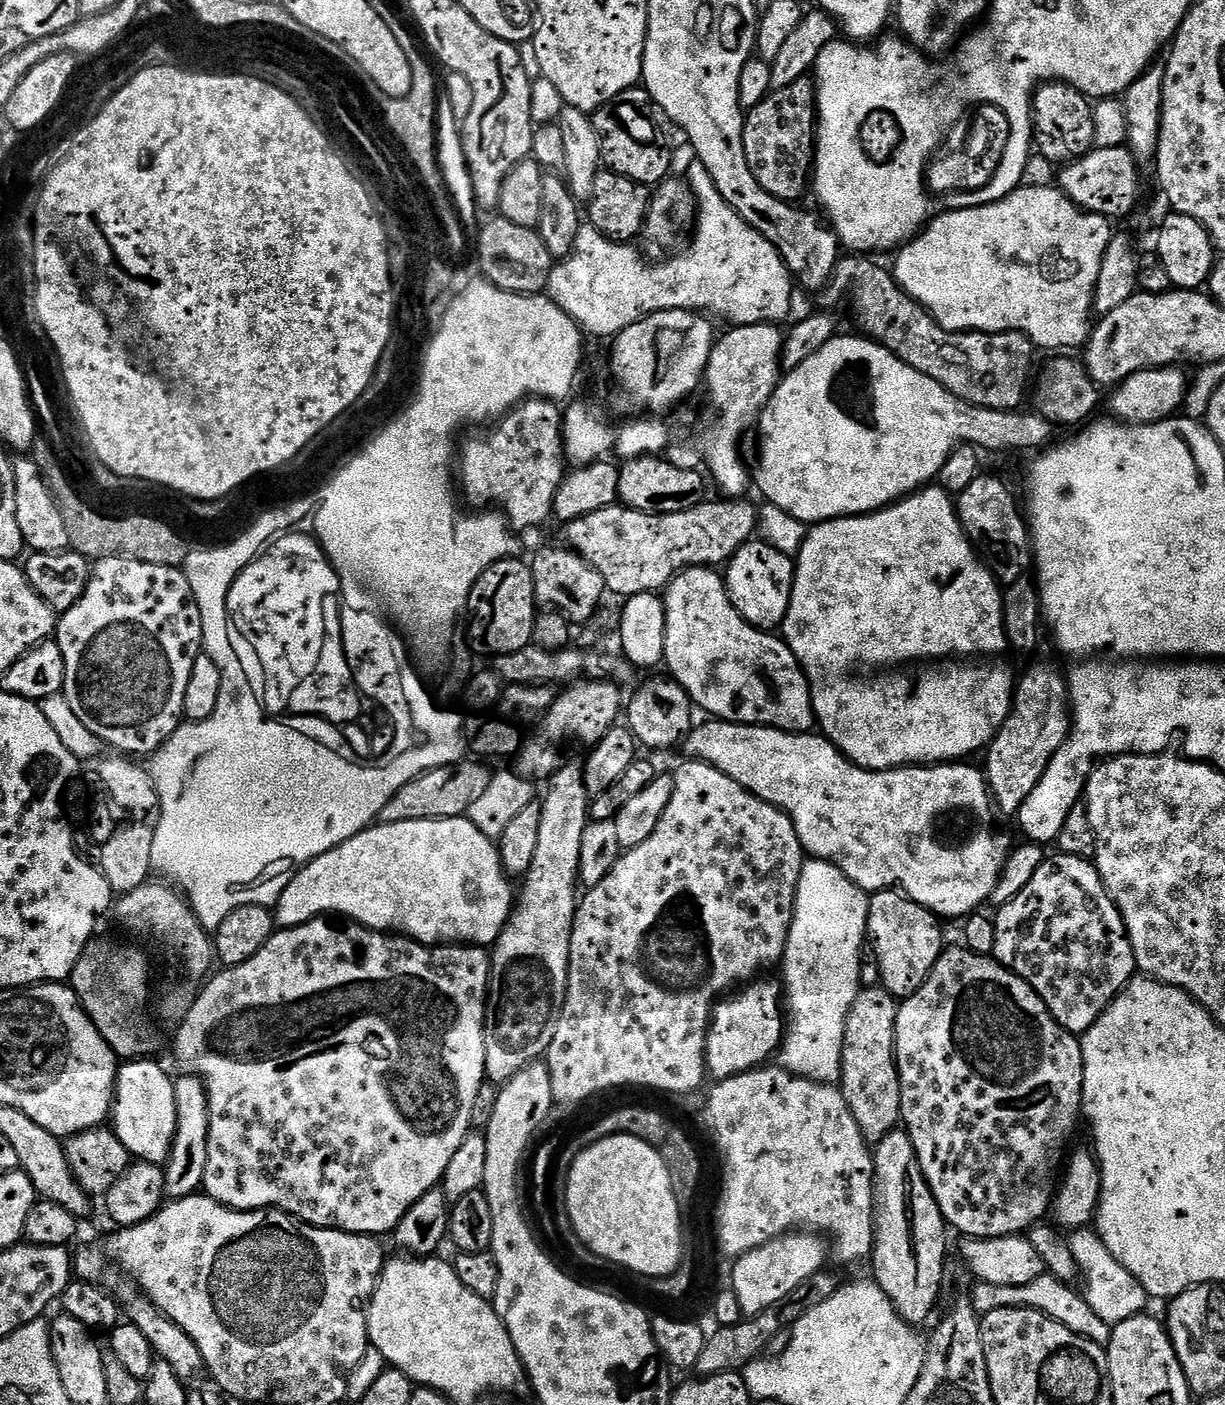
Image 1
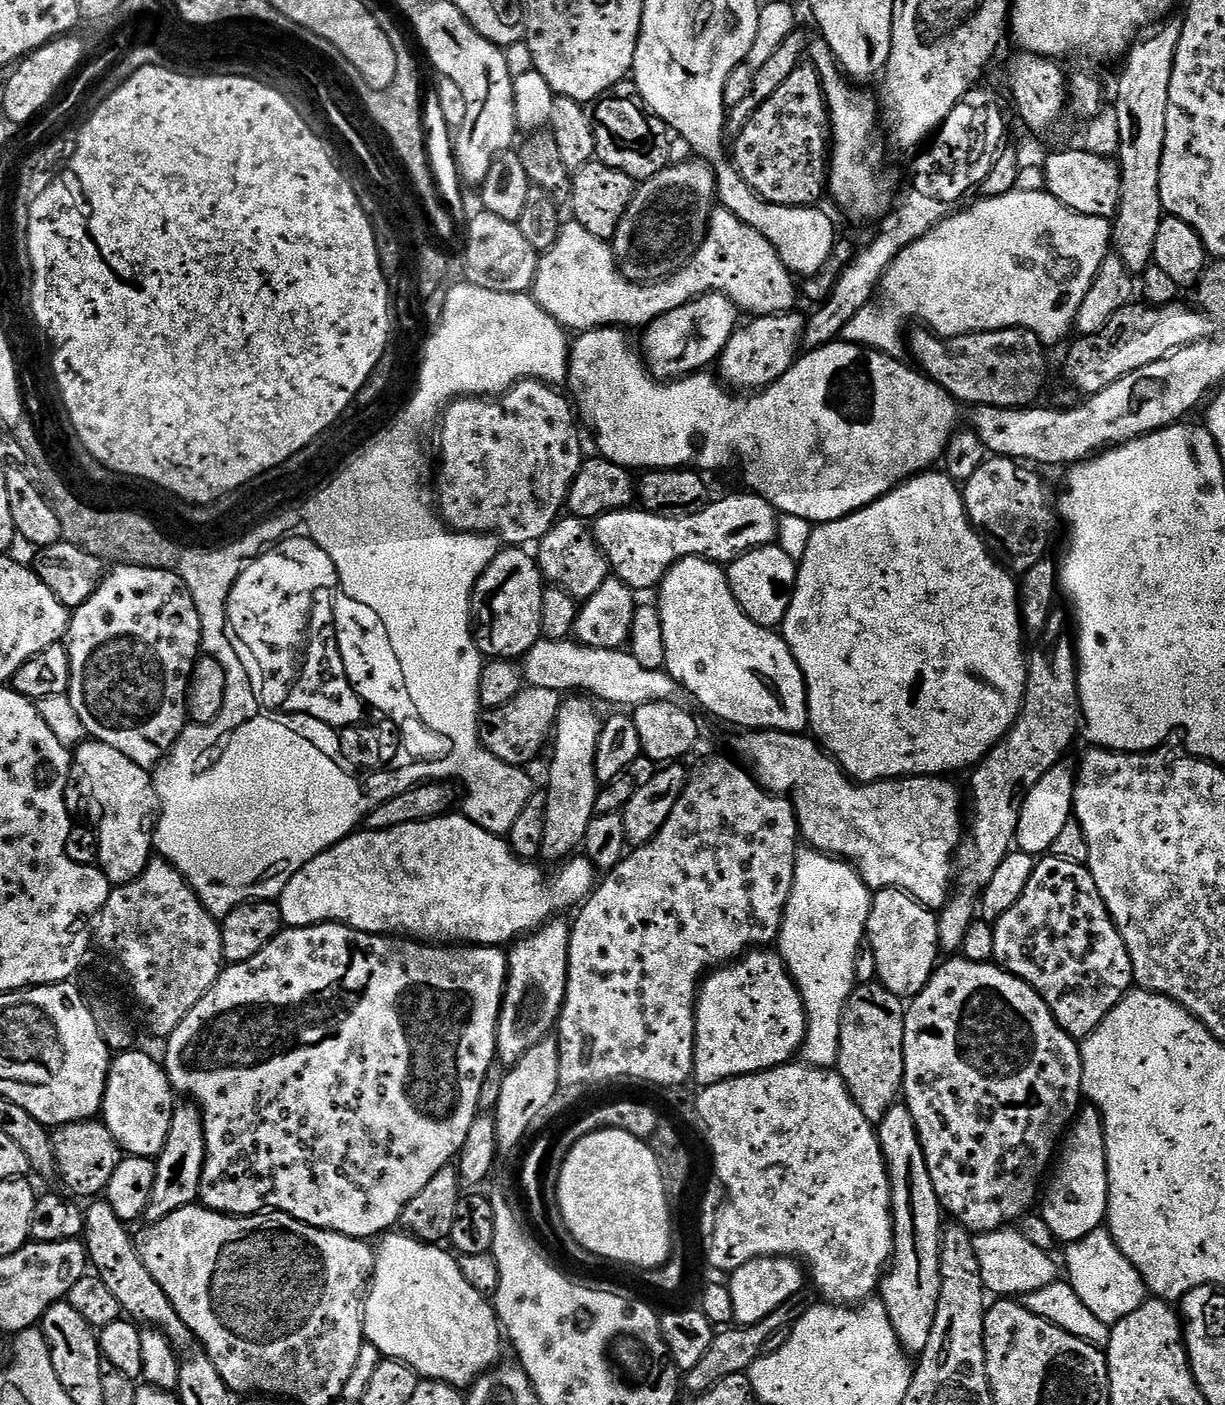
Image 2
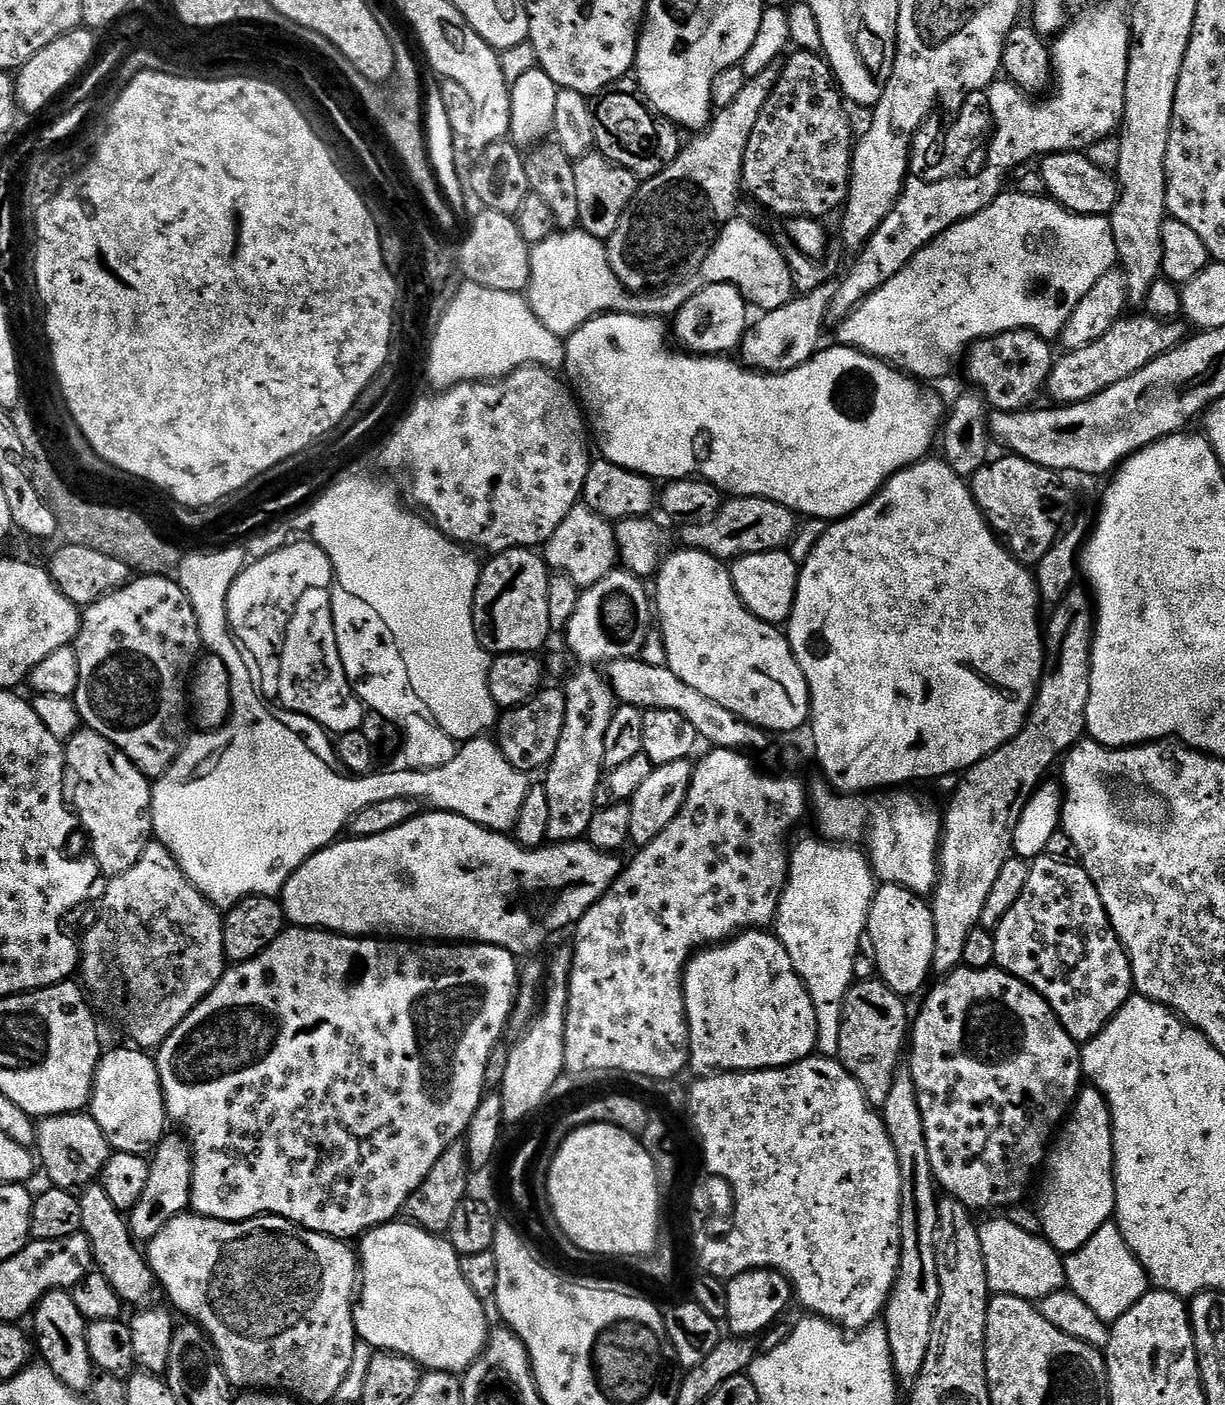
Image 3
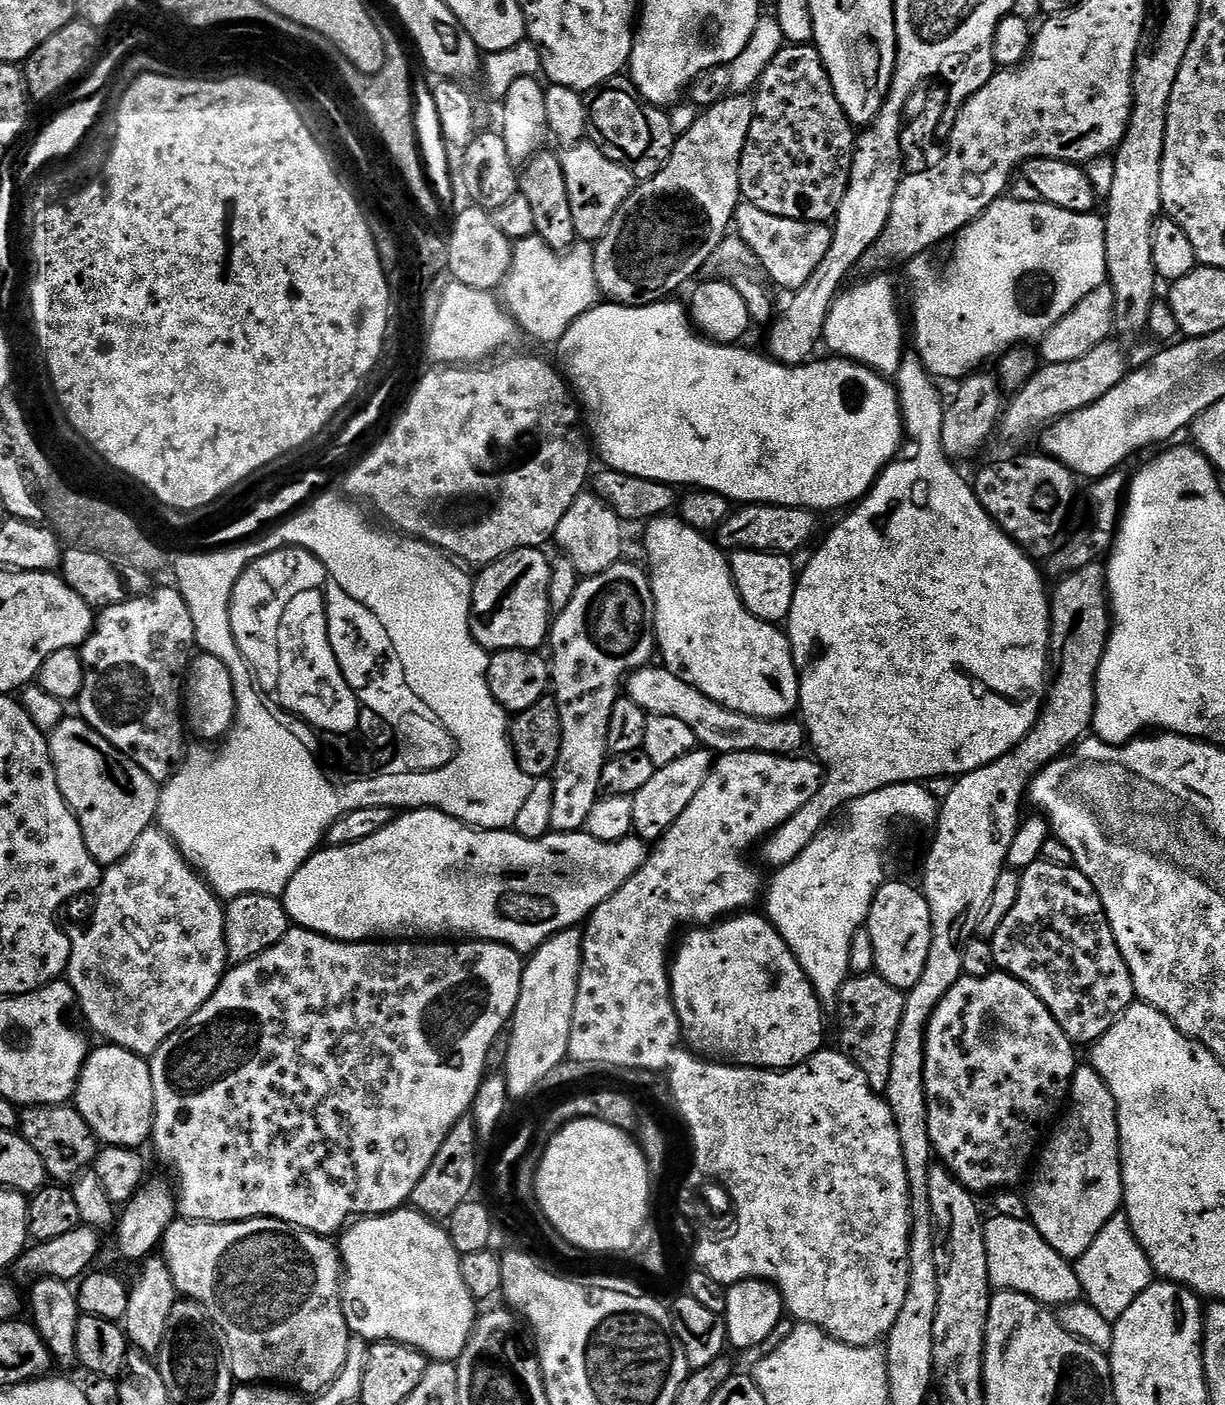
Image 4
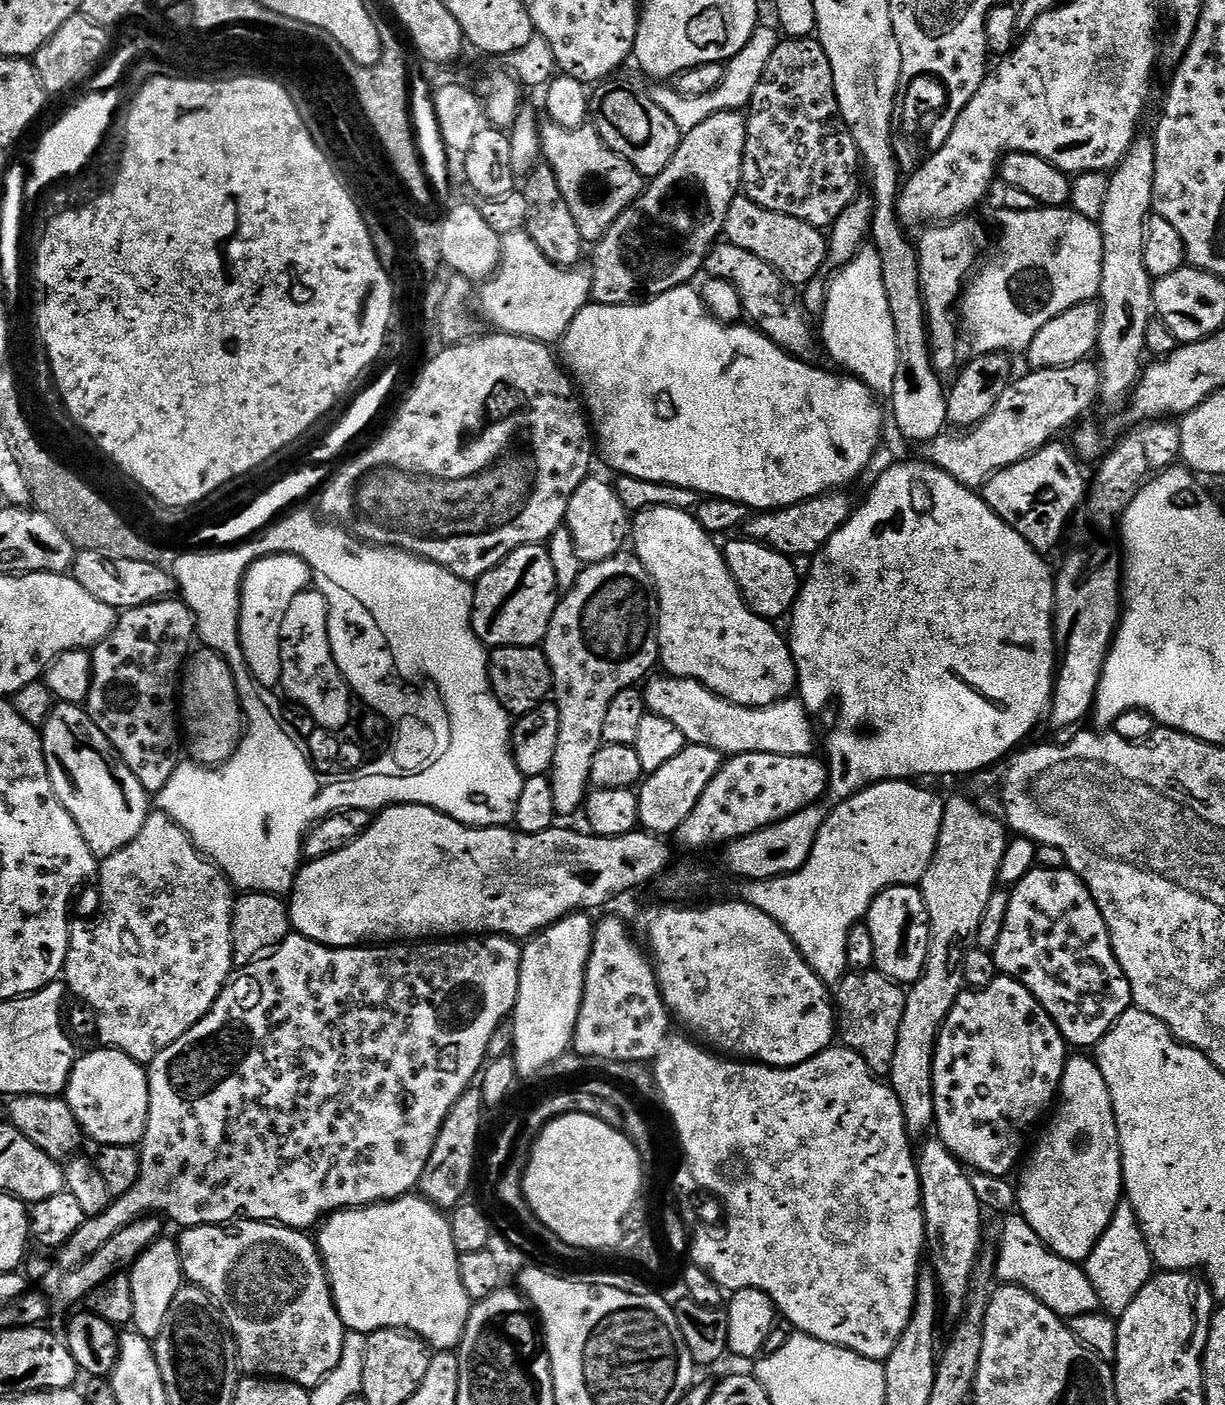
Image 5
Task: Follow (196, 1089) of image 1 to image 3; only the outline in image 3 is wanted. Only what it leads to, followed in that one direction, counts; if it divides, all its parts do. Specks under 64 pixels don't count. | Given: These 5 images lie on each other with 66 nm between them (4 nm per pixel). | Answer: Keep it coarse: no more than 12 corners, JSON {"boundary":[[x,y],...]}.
{"boundary":[[165,1135],[142,1198],[127,1213],[147,1242],[192,1203],[192,1146]]}

